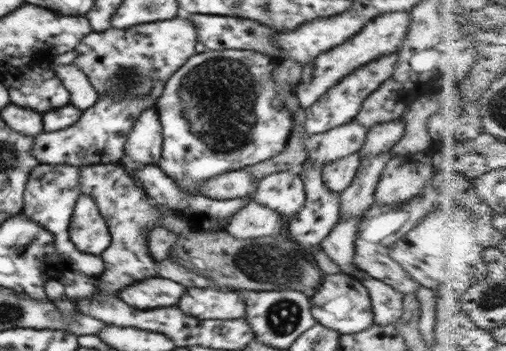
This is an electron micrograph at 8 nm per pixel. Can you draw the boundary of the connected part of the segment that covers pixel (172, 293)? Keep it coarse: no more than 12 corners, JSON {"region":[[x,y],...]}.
{"region":[[167,277],[125,286],[119,298],[133,308],[175,306],[186,289]]}

